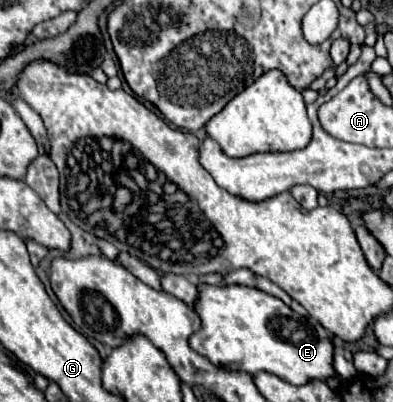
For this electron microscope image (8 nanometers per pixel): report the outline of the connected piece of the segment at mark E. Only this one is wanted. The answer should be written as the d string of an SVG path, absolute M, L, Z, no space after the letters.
M199 283L197 291L199 299L193 303L193 309L201 317L201 329L191 335L189 345L215 367L223 365L249 375L267 371L293 385L335 375L329 333L319 323L291 311L281 299L243 285Z

